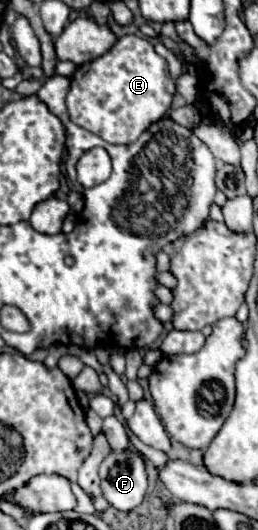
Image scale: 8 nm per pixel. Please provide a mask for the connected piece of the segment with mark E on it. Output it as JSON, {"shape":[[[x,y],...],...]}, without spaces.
{"shape":[[[123,36],[95,62],[79,66],[71,78],[67,108],[71,120],[101,136],[109,144],[135,142],[157,118],[171,108],[167,84],[167,60],[159,56],[153,44],[141,36]]]}

